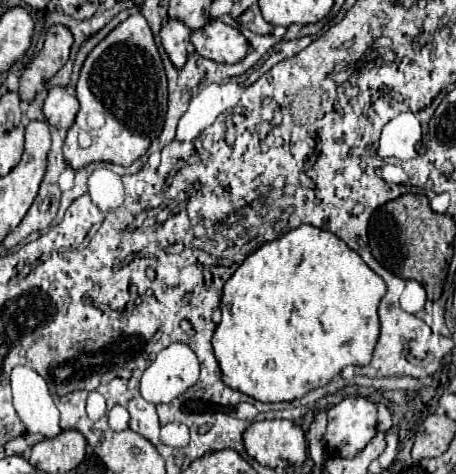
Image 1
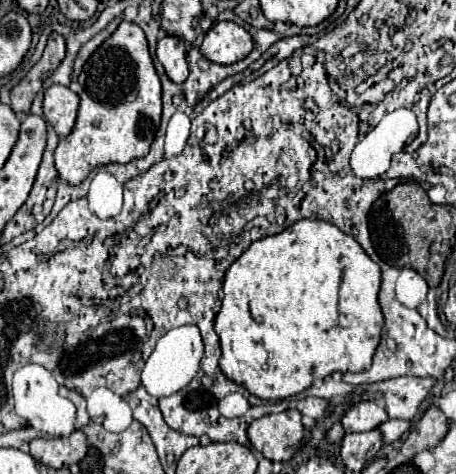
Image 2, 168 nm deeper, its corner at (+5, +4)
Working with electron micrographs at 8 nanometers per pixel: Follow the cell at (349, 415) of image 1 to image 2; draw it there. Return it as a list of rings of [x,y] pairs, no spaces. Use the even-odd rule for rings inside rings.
[[[359,402],[353,408],[349,408],[345,412],[345,416],[341,418],[341,424],[345,428],[347,434],[351,432],[367,432],[367,430],[375,430],[381,422],[387,420],[387,412],[377,406],[375,402]]]

